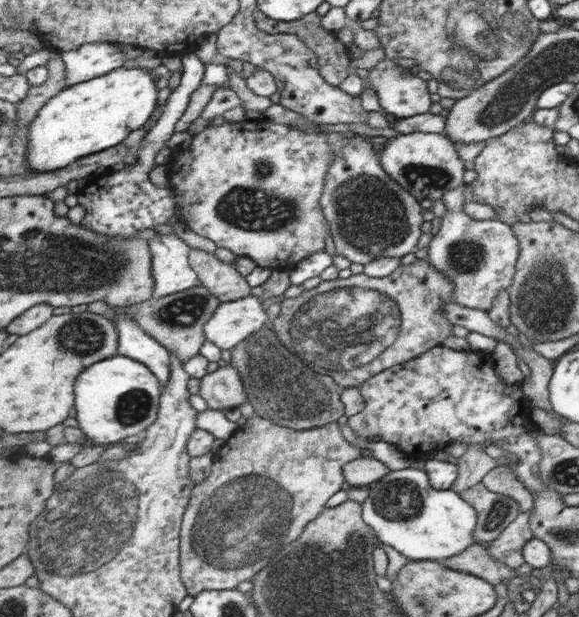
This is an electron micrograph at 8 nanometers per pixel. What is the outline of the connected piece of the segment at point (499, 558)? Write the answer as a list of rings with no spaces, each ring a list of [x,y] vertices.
[[[519,512],[496,539],[485,545],[493,563],[513,569],[524,563],[521,556],[522,546],[533,538],[527,525],[530,512]]]

